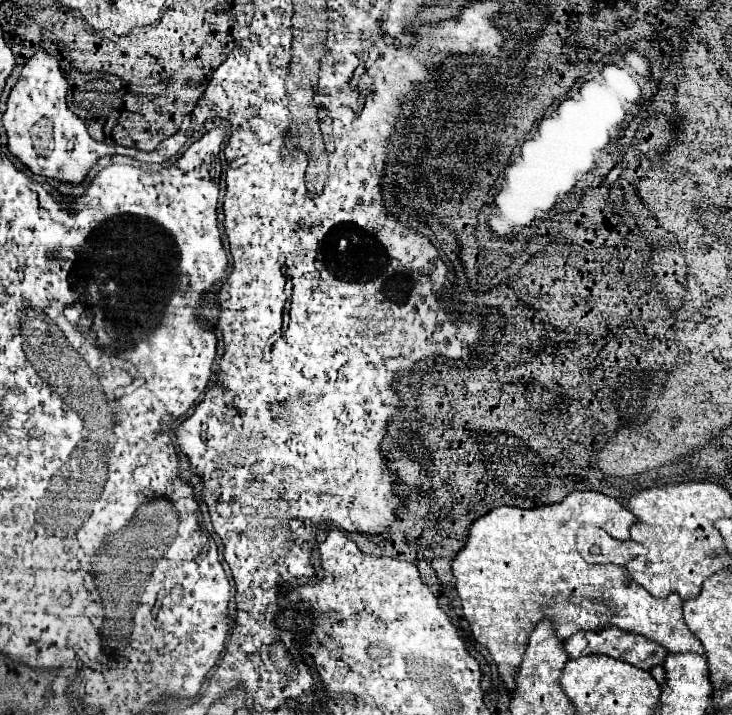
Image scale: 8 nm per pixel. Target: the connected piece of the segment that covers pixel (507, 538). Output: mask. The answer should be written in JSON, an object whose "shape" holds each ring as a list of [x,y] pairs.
{"shape":[[[581,491],[569,493],[557,505],[539,509],[497,507],[469,525],[467,543],[453,559],[455,587],[473,639],[487,647],[509,691],[515,687],[513,675],[519,671],[529,635],[543,619],[553,621],[561,641],[581,629],[597,631],[615,625],[661,643],[669,653],[705,655],[683,619],[683,601],[677,593],[657,599],[635,583],[623,567],[587,565],[575,549],[575,533],[581,527],[593,525],[619,541],[627,541],[633,523],[633,513],[621,501],[597,491]]]}

